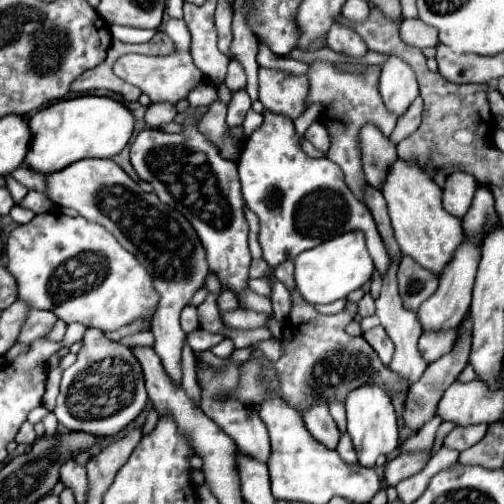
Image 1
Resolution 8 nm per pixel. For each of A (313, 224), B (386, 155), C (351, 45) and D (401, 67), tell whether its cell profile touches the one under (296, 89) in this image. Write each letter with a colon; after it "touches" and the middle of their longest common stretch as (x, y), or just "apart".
A: touches (274, 112)
B: apart
C: apart
D: apart

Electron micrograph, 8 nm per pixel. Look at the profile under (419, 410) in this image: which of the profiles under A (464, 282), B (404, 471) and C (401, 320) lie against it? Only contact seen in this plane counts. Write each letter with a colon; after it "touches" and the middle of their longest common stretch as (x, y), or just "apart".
A: touches (461, 322)
B: apart
C: touches (420, 377)

